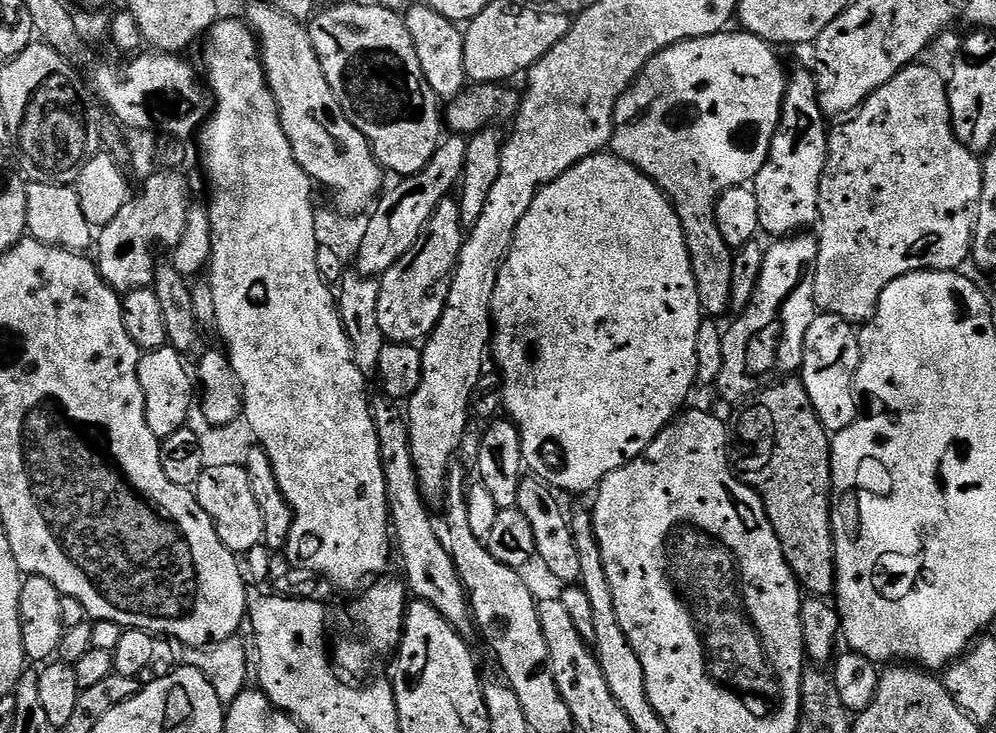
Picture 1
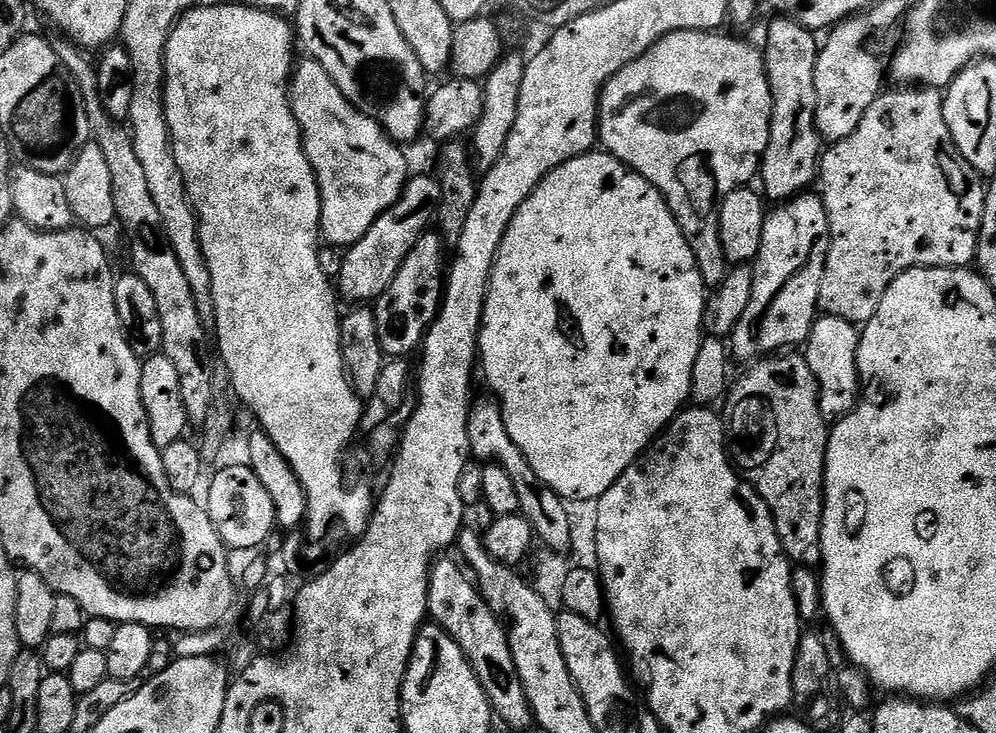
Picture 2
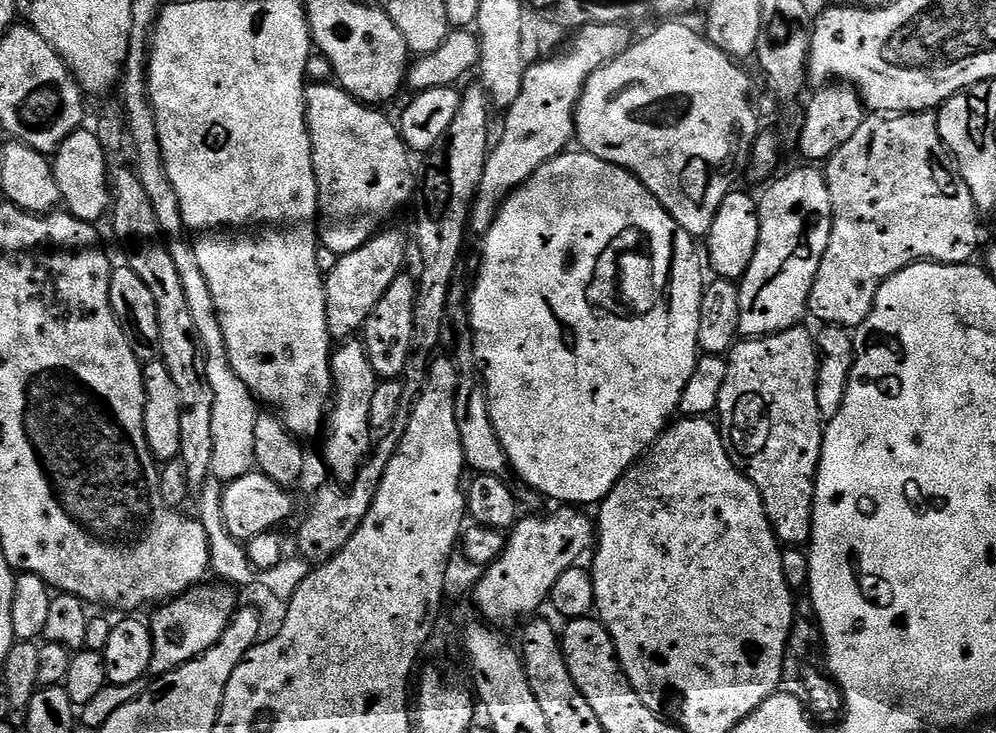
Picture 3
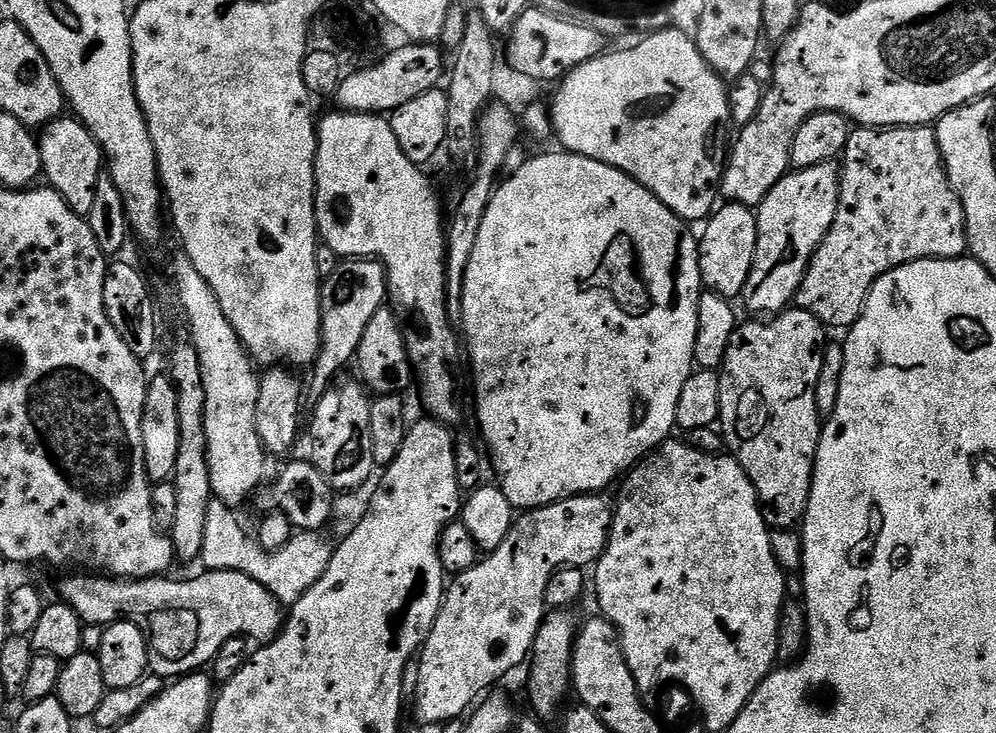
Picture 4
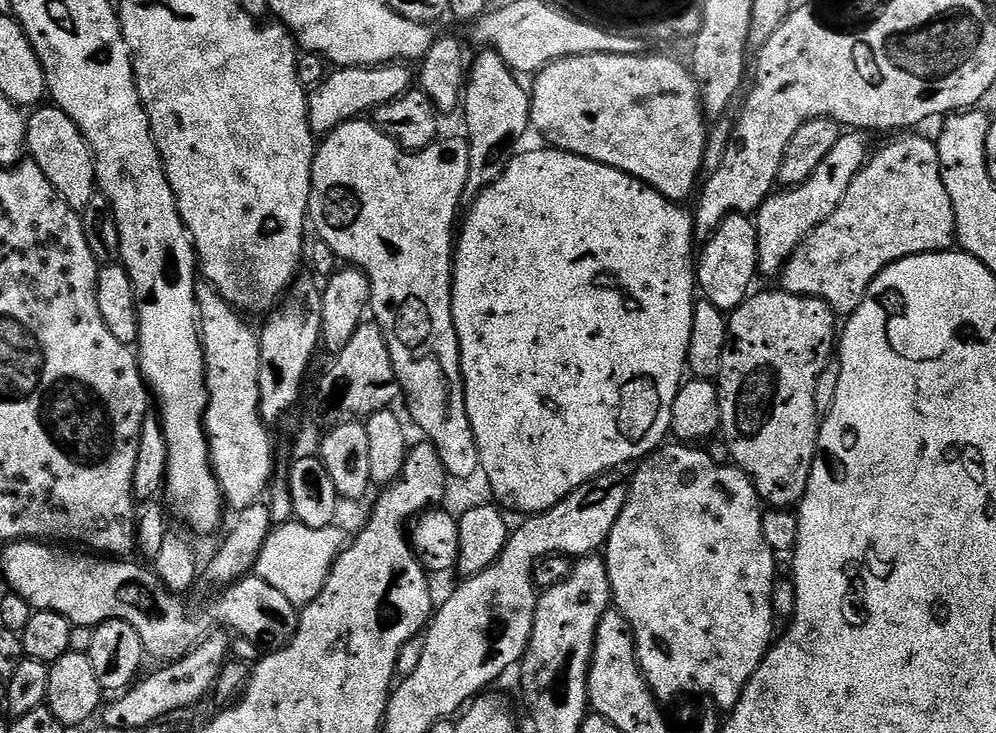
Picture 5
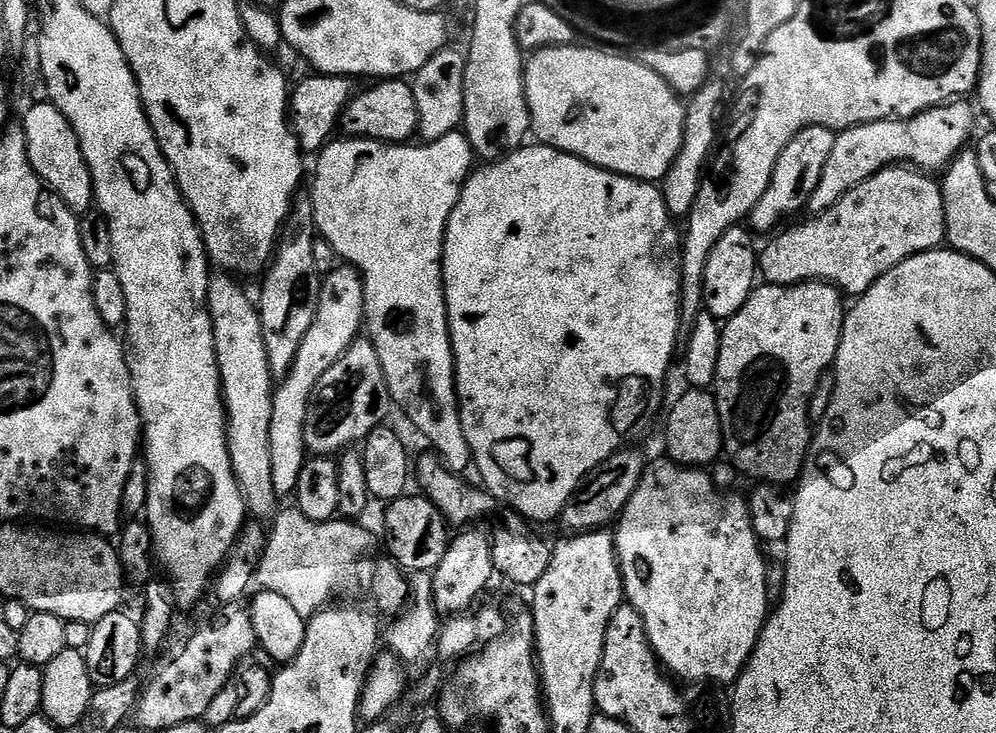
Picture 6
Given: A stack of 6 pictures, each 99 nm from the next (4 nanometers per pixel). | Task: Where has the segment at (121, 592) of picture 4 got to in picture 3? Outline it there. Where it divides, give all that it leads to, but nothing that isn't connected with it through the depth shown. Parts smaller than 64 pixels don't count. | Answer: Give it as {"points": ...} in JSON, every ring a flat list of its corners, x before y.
{"points":[[201,582,155,609,147,626,152,631,152,667,156,674,174,671,219,642,238,609,233,589,224,582]]}

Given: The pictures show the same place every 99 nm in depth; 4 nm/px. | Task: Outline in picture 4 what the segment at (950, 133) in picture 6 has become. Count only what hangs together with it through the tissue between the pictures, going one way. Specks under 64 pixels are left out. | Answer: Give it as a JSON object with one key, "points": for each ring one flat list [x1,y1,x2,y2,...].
{"points":[[832,162,789,171,766,194,756,212,758,242,742,297,742,303,752,311,749,313,783,312,795,301,808,264,834,222,839,201,840,168]]}

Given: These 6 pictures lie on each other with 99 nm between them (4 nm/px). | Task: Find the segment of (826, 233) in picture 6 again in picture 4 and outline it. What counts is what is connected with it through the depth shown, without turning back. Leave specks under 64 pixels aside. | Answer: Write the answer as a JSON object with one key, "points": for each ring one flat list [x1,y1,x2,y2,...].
{"points":[[917,126,914,128,866,128,857,127,855,131,849,135,846,146,842,153,842,167,840,168,840,201,838,202,838,210,834,222,830,226,830,230,826,234,826,238,818,246,818,250,812,256,811,262,808,264,806,274,802,278,802,282,796,291,794,301,795,307,806,310,810,314,814,314,814,318,818,318,829,329,841,328,847,330,855,324,856,319,862,314,866,298,870,294,870,290,874,286,874,282,882,275,890,270,894,270,903,264,909,264,915,260,955,260,963,257,968,252,968,235,964,229,964,211,962,210,962,202,958,198,958,194,950,186,948,175,944,173,944,159,940,157,938,150,938,142,936,141,935,131,928,126]]}

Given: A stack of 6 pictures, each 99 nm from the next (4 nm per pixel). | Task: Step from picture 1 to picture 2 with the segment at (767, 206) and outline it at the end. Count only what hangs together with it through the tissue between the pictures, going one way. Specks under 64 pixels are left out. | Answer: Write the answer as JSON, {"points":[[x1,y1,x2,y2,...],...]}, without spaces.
{"points":[[783,18,773,21,762,43,764,65,772,91,772,121,770,142,760,160,758,184,769,201,783,202,807,193,818,176,822,155,820,131,816,128,818,94,814,94,818,40,813,32,798,22]]}

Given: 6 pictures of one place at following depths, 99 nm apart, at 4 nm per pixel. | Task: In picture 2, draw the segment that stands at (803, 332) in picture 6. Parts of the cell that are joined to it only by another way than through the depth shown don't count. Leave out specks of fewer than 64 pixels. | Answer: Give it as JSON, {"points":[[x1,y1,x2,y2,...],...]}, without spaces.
{"points":[[776,354,753,363,749,368,752,369,737,384,735,381,731,385,723,405,730,456,743,479,755,488,772,512,780,544,789,561,802,568,815,569,821,563,822,554,824,463,830,431,829,421,820,412,820,388,808,361,800,354]]}

